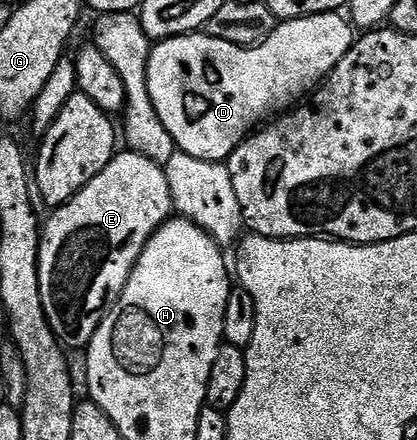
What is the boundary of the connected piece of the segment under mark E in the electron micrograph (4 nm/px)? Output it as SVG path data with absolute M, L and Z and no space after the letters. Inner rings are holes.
M130 149L120 150L109 161L109 165L105 165L105 169L101 169L101 173L97 173L97 177L93 177L93 181L89 181L89 185L85 185L75 196L67 203L54 208L50 212L51 216L46 216L45 222L41 227L41 238L39 240L39 284L41 285L41 305L45 305L45 317L49 321L49 325L53 329L53 333L58 337L64 348L71 347L86 348L90 343L93 333L97 333L97 329L103 323L104 317L110 313L112 307L118 303L121 293L125 289L125 285L129 281L129 277L133 273L133 269L137 265L137 261L141 257L141 253L145 249L145 245L153 237L153 233L162 223L167 222L173 215L173 204L171 202L171 194L169 193L169 181L167 180L167 172L160 164L149 161L149 157L141 157L141 153Z

